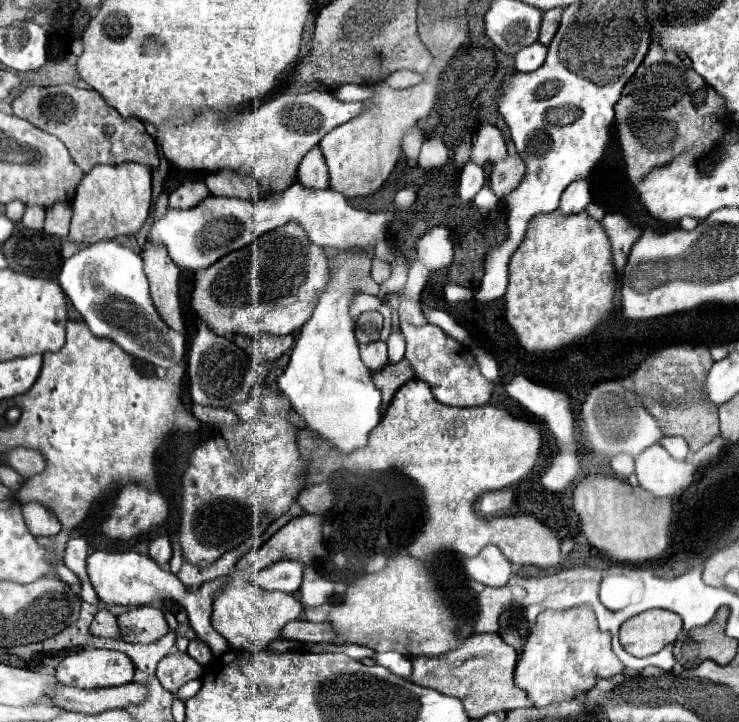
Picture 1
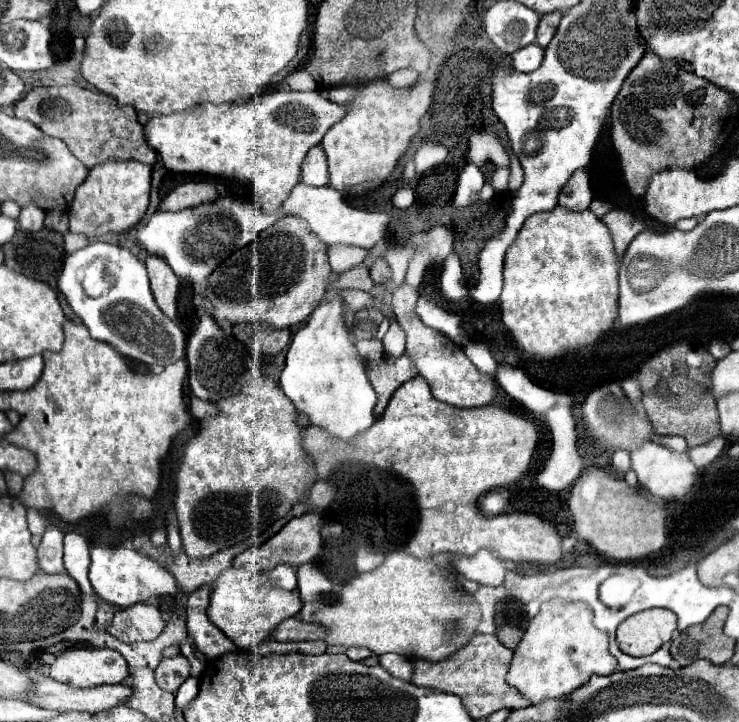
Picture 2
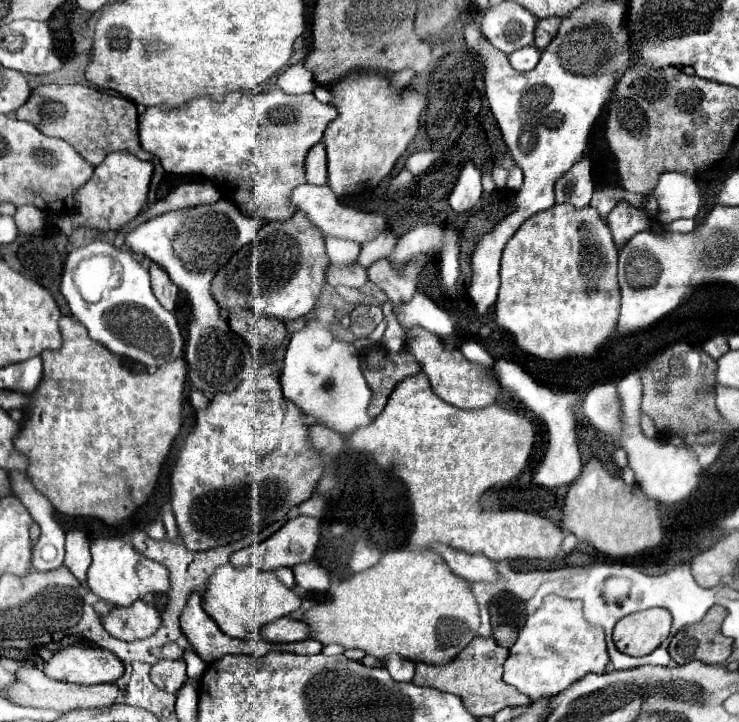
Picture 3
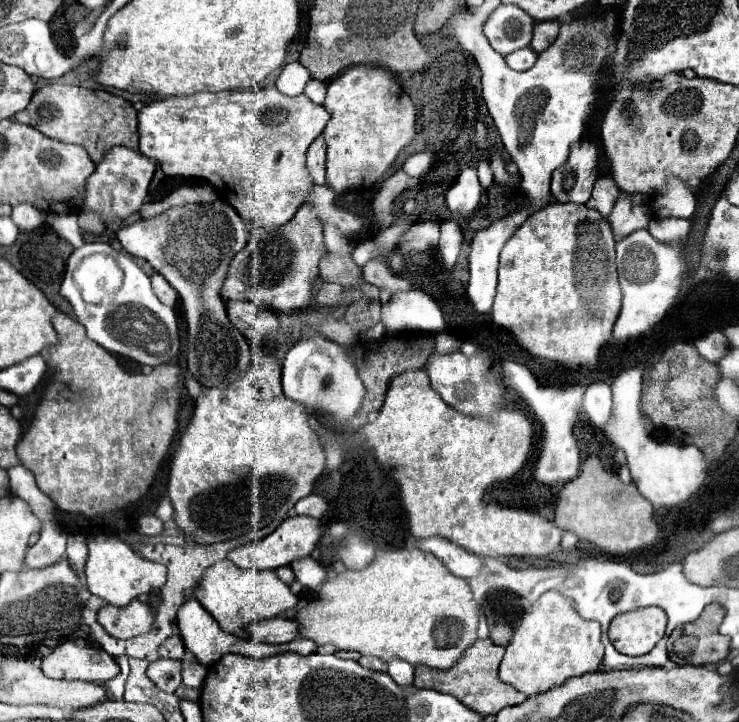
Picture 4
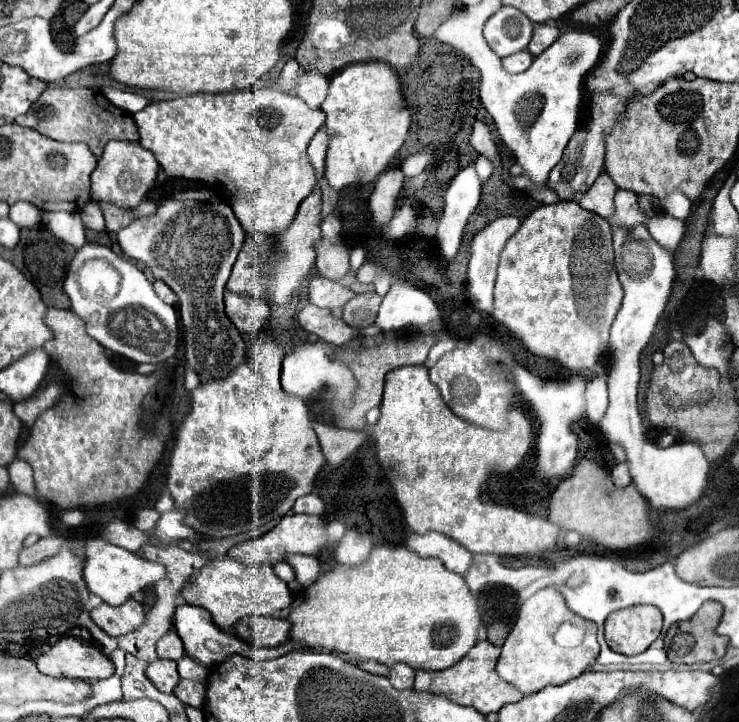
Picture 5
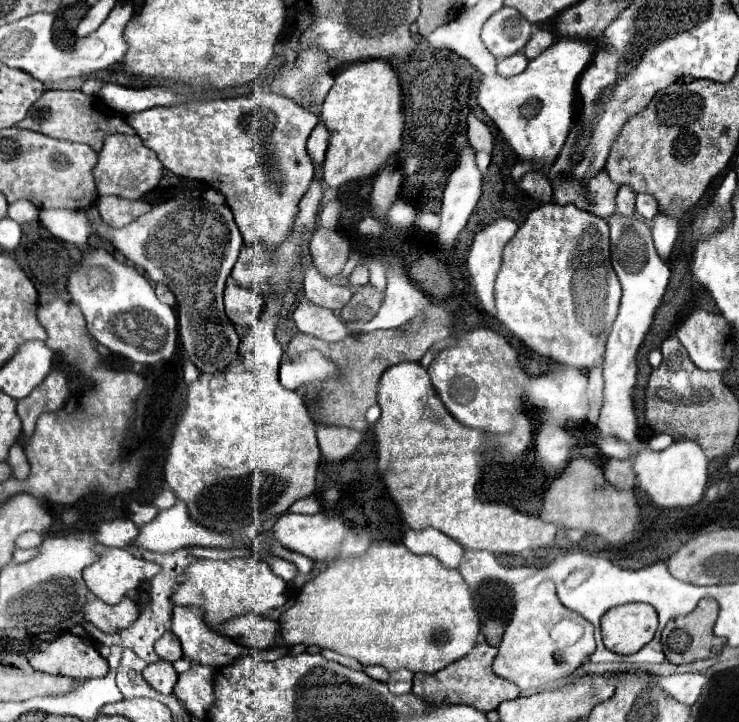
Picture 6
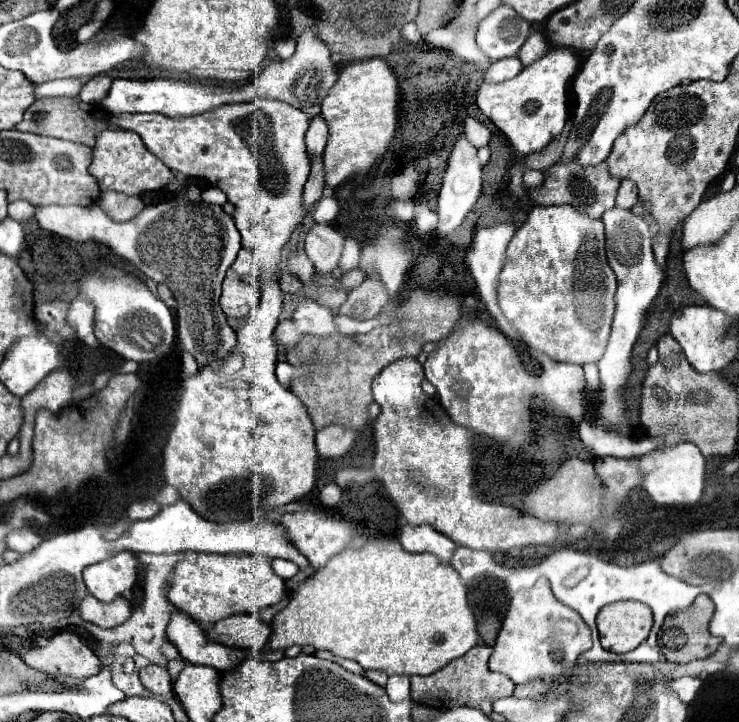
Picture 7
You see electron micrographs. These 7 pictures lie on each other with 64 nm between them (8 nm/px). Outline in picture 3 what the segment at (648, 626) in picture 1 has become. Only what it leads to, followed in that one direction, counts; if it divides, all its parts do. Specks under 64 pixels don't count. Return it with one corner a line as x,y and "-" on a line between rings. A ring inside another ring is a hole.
648,608
616,622
612,640
628,656
646,656
670,634
672,616
664,608

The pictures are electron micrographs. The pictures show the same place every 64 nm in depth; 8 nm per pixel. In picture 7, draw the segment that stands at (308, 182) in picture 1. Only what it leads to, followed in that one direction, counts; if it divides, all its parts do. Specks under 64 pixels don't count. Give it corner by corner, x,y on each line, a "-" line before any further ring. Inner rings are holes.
322,116
310,118
310,126
306,132
306,146
308,146
310,156
314,156
314,154
320,156
324,152
326,140
328,140
328,128
326,128
324,118

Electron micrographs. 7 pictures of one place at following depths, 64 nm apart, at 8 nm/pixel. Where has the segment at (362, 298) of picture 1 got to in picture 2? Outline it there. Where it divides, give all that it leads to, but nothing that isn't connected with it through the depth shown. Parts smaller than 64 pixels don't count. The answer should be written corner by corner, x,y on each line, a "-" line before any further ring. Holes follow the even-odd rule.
340,290
340,296
348,304
346,318
350,318
354,312
366,308
370,304
370,300
372,300
372,296
368,292
360,292
360,290

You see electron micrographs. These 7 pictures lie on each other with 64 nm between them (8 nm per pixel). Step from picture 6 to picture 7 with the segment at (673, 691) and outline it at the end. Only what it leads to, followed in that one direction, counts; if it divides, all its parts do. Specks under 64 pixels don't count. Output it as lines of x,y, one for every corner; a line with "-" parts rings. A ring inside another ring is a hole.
684,676
680,680
670,680
670,688
680,696
682,702
688,704
688,700
694,700
694,694
698,692
698,688
702,686
702,682
698,678
690,678

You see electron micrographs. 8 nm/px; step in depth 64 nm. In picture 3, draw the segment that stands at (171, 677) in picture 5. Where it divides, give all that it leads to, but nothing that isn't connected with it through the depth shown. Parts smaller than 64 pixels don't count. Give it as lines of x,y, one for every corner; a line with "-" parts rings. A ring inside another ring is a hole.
158,660
150,668
150,678
164,692
178,692
186,682
186,662
184,660

